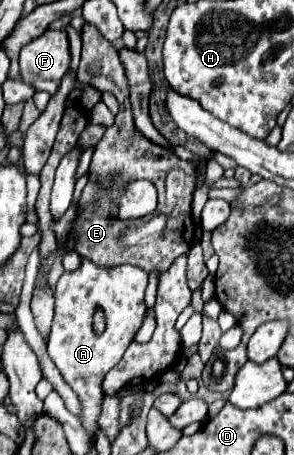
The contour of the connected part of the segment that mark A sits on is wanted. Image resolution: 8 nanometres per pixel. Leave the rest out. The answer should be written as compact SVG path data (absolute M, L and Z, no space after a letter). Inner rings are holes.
M82 258L82 264L74 272L64 272L56 284L56 314L52 322L52 332L48 338L48 354L62 378L76 392L82 412L80 422L94 438L98 428L98 418L102 412L102 380L106 372L116 366L134 340L144 312L144 290L148 284L148 274L136 266L118 266L118 268L98 268L88 258ZM100 306L106 312L106 330L96 336L92 332L92 314L94 308Z

